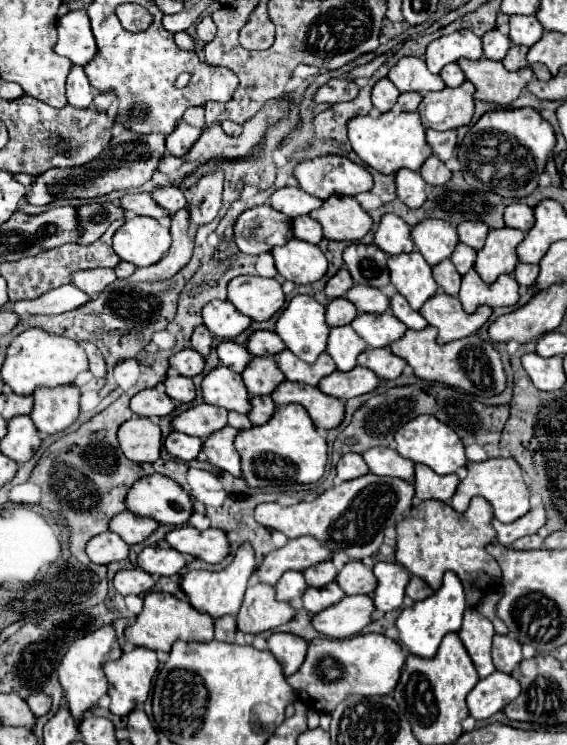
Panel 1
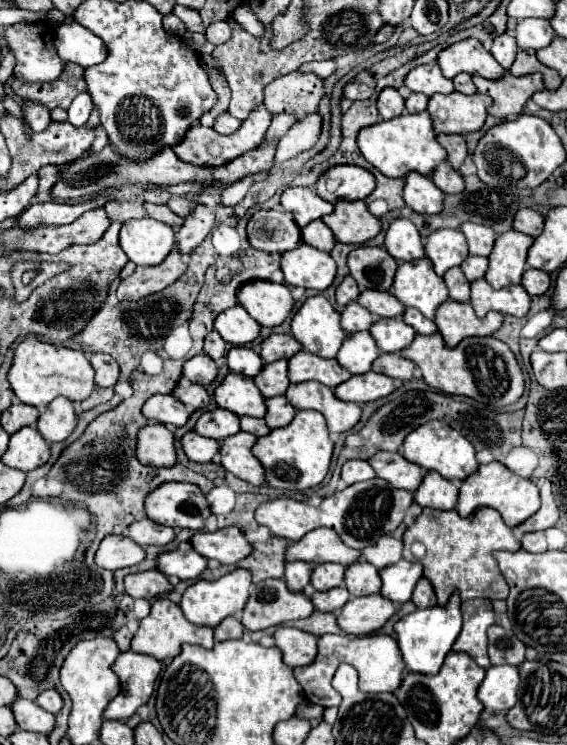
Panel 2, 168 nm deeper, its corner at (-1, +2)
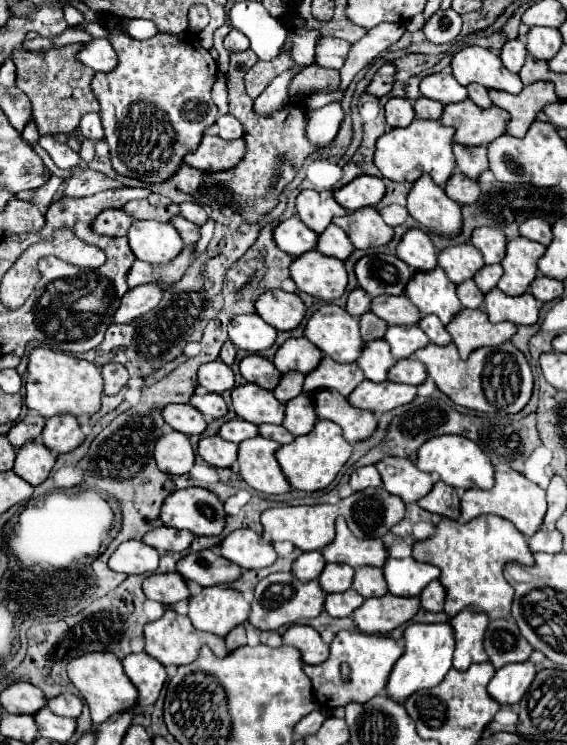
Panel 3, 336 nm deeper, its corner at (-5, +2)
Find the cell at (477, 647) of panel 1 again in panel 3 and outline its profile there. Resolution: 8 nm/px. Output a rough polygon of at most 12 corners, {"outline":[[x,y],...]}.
{"outline":[[463,610],[449,620],[455,670],[487,662],[483,634],[489,618]]}

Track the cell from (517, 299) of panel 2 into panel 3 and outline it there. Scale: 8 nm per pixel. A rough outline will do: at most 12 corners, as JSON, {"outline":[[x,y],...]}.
{"outline":[[495,288],[485,296],[493,324],[509,320],[531,326],[539,320],[529,292],[507,296]]}

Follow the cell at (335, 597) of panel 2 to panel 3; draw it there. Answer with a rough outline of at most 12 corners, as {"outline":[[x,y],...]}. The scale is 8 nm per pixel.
{"outline":[[353,588],[327,594],[325,610],[333,618],[351,616],[365,598]]}

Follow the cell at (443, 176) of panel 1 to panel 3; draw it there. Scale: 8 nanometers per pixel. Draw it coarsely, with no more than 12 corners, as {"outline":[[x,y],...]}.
{"outline":[[459,170],[445,184],[457,204],[475,204],[481,188]]}

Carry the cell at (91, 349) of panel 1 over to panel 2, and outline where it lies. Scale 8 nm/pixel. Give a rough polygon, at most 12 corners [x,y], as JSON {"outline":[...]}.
{"outline":[[91,354],[97,386],[115,386],[119,366],[109,354]]}

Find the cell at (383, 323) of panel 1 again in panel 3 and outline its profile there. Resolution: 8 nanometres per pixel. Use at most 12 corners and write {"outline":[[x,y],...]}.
{"outline":[[389,326],[385,340],[395,360],[429,344],[419,326]]}

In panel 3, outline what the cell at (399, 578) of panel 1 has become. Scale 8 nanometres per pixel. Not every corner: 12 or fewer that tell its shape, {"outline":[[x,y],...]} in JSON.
{"outline":[[389,558],[383,572],[395,596],[419,596],[441,574],[415,558]]}

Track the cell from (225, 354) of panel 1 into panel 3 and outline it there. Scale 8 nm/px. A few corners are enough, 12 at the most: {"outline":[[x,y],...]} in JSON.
{"outline":[[257,354],[239,362],[241,374],[265,390],[275,390],[275,364]]}

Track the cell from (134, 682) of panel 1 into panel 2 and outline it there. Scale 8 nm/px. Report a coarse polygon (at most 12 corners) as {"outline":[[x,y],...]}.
{"outline":[[123,652],[113,664],[121,690],[103,718],[127,720],[147,704],[161,672],[149,654]]}

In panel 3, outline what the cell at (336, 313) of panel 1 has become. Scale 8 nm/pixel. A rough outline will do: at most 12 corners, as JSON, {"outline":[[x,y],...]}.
{"outline":[[373,312],[359,318],[365,342],[379,340],[387,332],[387,322]]}

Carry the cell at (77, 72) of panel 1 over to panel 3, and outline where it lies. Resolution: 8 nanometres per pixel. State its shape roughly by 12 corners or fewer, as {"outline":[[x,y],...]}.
{"outline":[[95,112],[81,118],[83,138],[103,140],[101,118]]}

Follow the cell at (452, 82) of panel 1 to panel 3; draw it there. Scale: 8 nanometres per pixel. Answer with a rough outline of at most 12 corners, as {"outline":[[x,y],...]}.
{"outline":[[467,86],[469,98],[481,108],[491,108],[489,90],[485,86]]}

